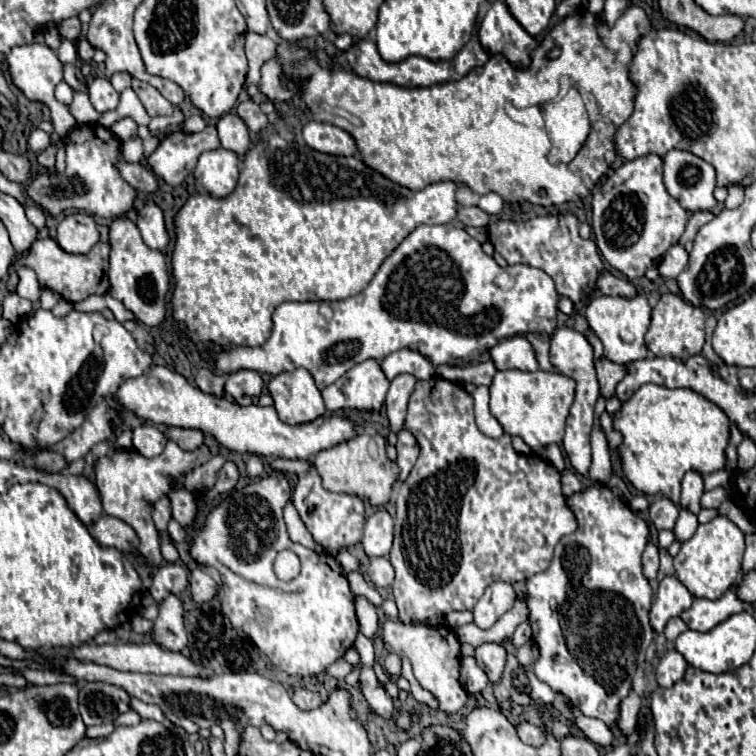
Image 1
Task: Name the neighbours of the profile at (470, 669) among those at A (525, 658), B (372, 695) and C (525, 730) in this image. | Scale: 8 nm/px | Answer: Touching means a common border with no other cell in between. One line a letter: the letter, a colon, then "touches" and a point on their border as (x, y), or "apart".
A: apart
B: apart
C: apart

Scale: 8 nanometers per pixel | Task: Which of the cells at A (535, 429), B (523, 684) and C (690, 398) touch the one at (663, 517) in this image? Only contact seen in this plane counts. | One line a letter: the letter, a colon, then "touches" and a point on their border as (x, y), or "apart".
A: apart
B: apart
C: touches (663, 495)

